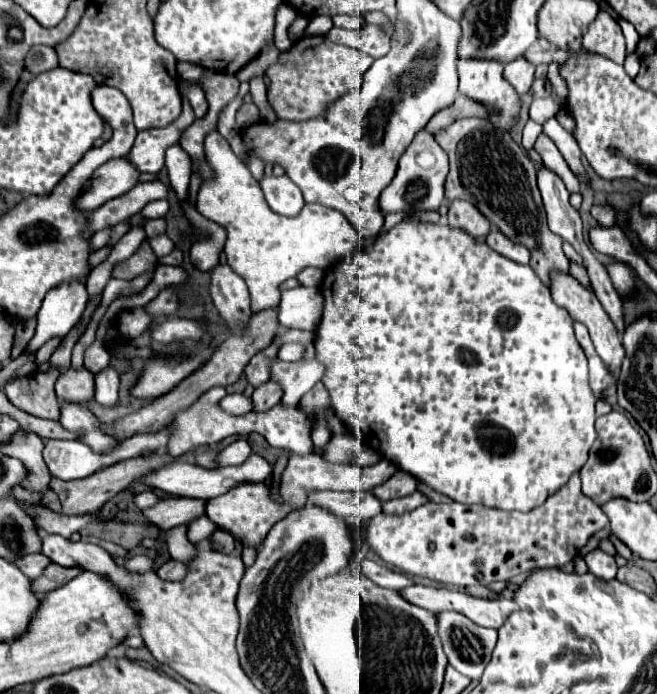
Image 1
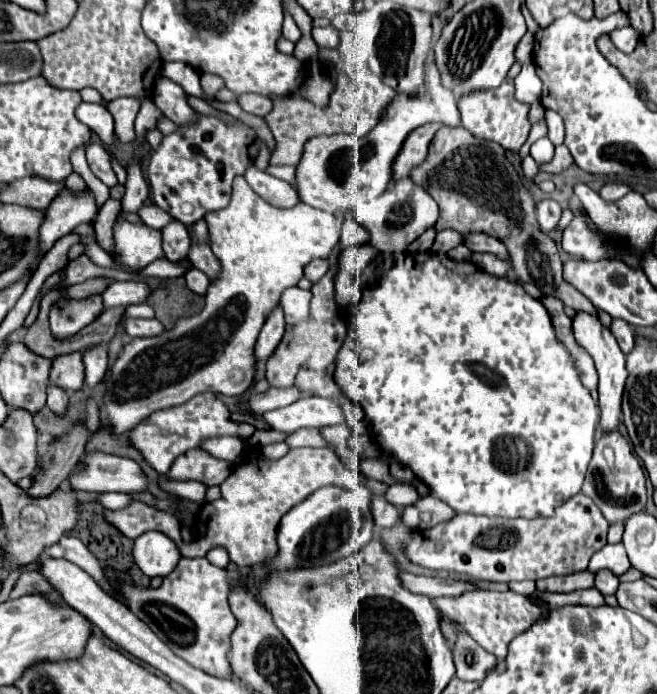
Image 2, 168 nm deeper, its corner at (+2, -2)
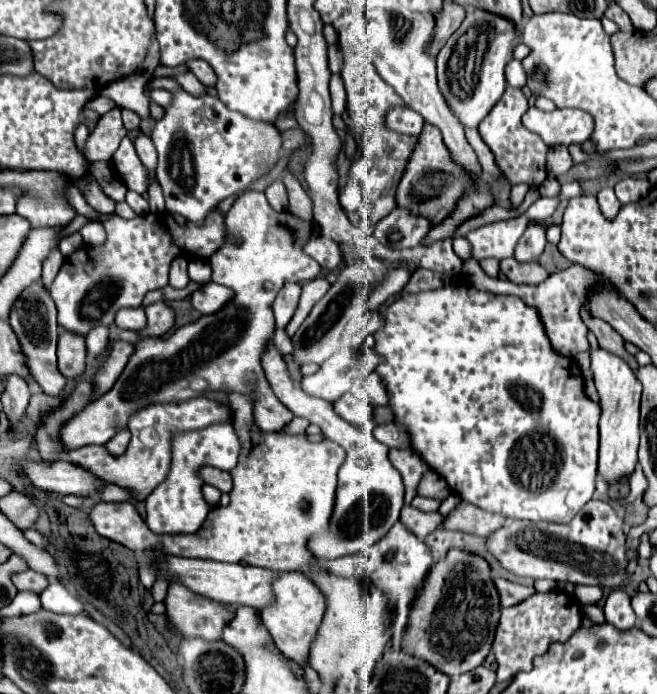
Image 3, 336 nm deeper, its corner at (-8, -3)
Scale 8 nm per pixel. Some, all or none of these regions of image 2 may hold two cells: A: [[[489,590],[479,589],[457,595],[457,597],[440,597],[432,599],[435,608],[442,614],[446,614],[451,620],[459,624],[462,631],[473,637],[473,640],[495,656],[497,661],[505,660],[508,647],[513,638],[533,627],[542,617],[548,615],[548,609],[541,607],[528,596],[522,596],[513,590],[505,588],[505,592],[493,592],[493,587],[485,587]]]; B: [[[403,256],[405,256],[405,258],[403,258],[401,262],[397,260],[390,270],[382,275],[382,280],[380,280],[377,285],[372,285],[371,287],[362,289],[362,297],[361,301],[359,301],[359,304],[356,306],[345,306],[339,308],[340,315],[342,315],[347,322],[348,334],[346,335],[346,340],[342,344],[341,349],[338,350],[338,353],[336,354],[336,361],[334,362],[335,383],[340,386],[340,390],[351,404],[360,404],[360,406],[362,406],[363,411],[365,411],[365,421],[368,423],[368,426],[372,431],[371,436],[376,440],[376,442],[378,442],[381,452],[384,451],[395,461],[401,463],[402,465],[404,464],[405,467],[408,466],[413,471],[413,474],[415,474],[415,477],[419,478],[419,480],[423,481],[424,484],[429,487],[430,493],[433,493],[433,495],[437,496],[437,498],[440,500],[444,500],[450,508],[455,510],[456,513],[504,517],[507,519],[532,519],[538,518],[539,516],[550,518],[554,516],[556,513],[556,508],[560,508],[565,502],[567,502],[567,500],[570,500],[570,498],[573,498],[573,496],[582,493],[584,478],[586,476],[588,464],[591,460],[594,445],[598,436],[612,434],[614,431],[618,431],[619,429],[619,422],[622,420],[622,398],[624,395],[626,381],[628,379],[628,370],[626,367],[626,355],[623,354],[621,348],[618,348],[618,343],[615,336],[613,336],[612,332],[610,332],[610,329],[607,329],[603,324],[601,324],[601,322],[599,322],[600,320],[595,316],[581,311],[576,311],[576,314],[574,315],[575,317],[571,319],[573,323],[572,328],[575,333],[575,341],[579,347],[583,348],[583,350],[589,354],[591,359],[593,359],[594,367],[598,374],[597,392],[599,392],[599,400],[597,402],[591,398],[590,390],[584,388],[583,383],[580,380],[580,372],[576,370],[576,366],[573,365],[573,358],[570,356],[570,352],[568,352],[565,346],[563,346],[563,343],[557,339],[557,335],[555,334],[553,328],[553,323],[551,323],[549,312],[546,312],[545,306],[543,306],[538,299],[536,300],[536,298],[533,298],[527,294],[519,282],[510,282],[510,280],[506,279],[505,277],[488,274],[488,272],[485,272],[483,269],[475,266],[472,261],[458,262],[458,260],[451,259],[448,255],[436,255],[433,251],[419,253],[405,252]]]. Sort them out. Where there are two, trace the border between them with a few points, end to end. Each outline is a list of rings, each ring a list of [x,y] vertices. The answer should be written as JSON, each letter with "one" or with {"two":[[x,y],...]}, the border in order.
{"A":"one","B":{"two":[[598,402],[598,419],[597,436]]}}

